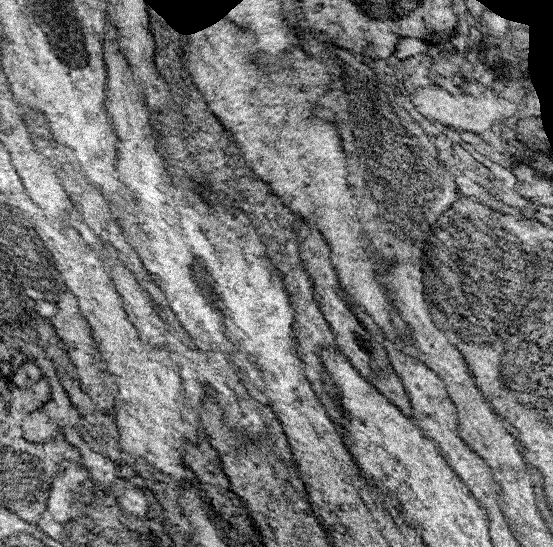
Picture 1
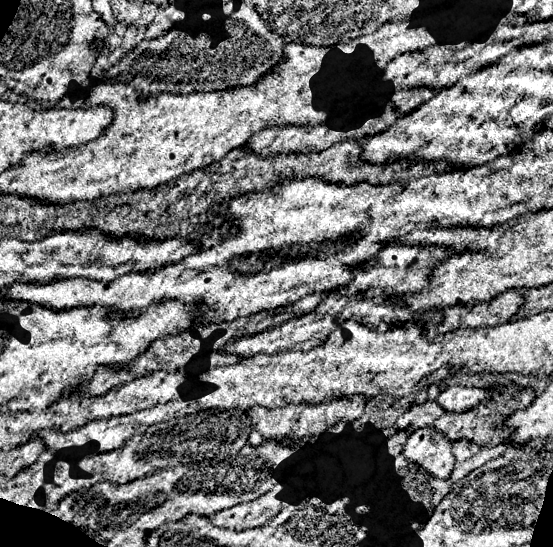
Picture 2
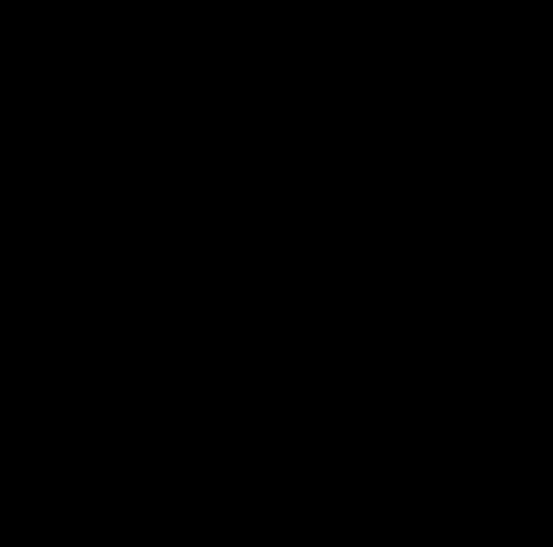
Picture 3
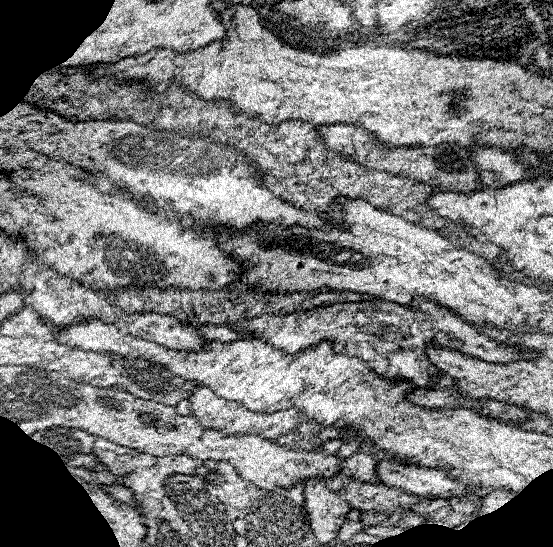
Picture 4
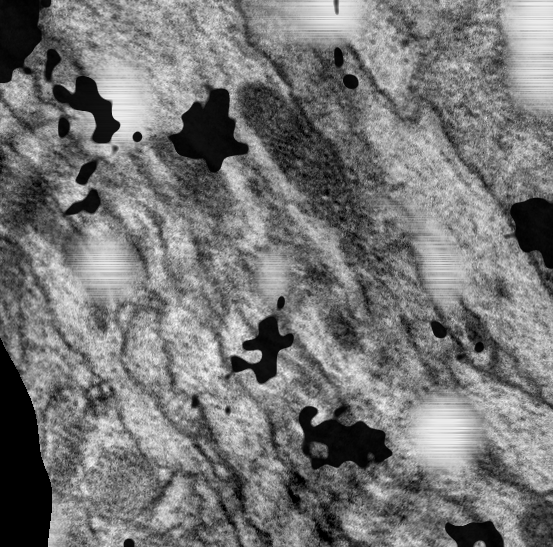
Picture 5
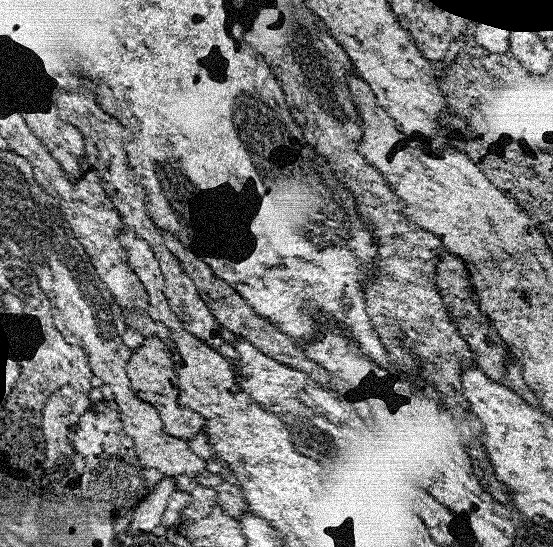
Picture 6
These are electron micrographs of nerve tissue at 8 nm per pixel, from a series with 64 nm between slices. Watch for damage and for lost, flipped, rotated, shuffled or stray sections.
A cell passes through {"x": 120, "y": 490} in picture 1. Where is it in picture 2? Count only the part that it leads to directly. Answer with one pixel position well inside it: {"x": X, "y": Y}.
{"x": 459, "y": 398}

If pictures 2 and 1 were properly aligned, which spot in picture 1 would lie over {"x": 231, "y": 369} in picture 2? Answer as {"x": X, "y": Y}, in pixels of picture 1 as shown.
{"x": 99, "y": 273}

